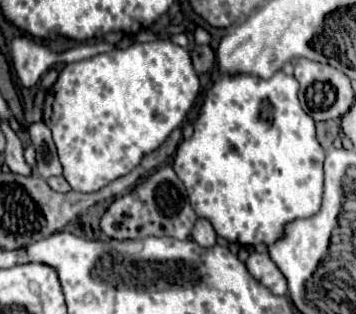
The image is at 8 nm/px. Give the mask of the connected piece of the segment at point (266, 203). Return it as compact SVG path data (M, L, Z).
M277 70L269 80L263 80L259 76L253 74L223 74L219 82L215 82L203 102L203 108L199 110L199 116L193 124L195 132L189 140L183 140L175 152L175 160L173 160L173 168L175 174L179 176L179 180L185 184L187 194L189 194L189 202L193 206L193 210L197 212L197 216L211 220L215 232L219 236L223 236L229 242L241 244L241 246L257 246L261 242L265 244L275 244L277 240L285 238L285 228L289 222L297 220L297 218L311 218L319 212L321 208L321 196L323 196L324 188L324 171L323 163L325 160L325 150L321 148L321 144L317 142L315 136L315 122L311 116L307 116L307 112L303 112L299 100L297 100L297 92L299 92L299 82L293 76L287 76L283 70Z

